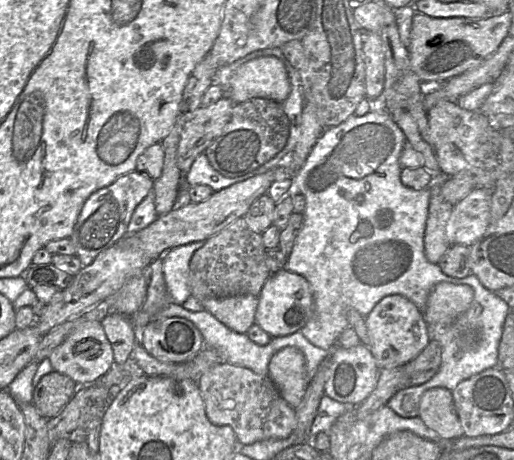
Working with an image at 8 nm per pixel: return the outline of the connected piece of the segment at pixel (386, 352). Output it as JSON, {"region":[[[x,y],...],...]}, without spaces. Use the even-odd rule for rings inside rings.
{"region":[[[402,295],[385,296],[364,319],[369,349],[380,370],[403,367],[418,356],[430,341],[429,326],[423,312]]]}

